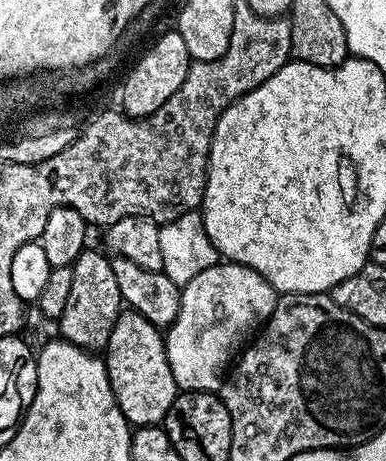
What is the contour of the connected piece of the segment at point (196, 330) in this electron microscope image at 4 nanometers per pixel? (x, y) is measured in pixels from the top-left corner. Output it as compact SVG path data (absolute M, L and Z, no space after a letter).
M232 262L212 264L184 284L179 314L164 333L167 362L178 389L216 393L235 357L275 310L278 295L258 272Z

